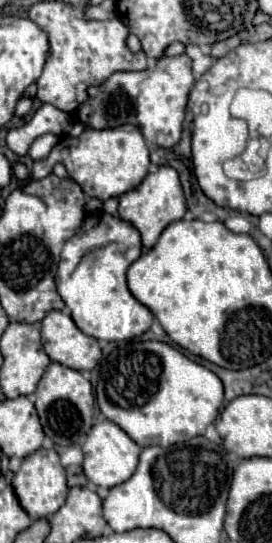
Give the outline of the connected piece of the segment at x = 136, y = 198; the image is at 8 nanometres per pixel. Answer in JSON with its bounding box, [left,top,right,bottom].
[119,165,187,249]

